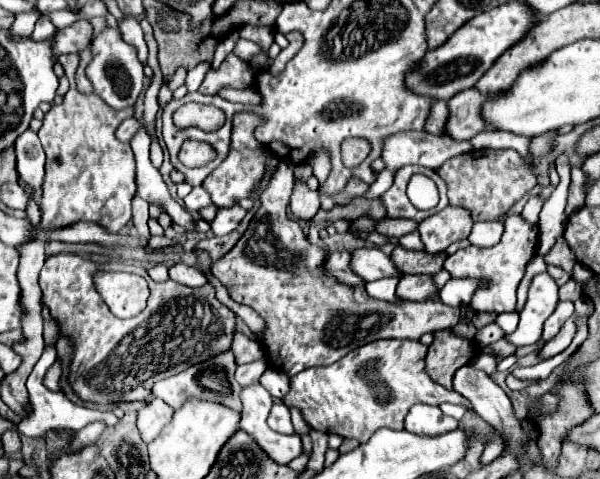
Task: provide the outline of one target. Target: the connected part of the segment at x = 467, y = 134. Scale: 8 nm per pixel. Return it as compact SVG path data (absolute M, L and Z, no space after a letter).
M470 88L450 98L450 118L446 122L446 134L456 140L470 140L482 130L494 132L496 128L490 128L490 124L486 124L482 118L482 104L496 96L500 96L500 92L482 94L480 90Z

